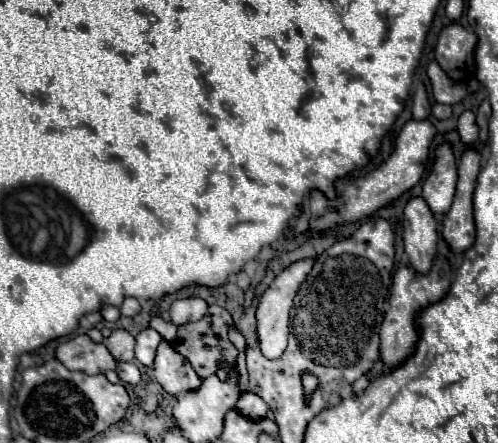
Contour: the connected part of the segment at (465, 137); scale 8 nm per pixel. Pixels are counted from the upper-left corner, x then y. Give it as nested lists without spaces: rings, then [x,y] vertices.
[[[462,113],[458,119],[458,133],[464,145],[474,145],[478,139],[478,125],[474,113]]]

